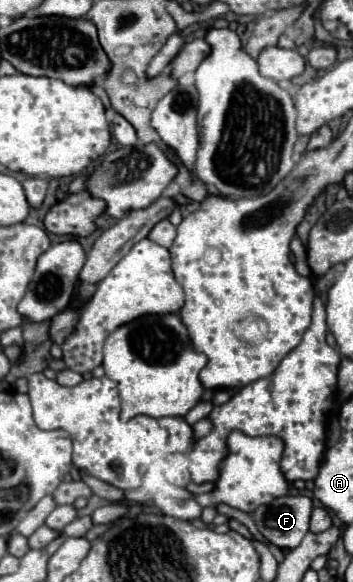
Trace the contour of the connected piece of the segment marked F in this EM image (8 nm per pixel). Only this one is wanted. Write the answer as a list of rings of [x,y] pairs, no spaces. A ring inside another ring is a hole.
[[[286,495],[286,497],[278,497],[274,499],[268,507],[262,505],[252,513],[252,519],[258,527],[258,531],[276,547],[288,547],[288,549],[296,549],[302,541],[302,537],[308,533],[310,529],[310,515],[312,515],[312,499],[306,495]]]

